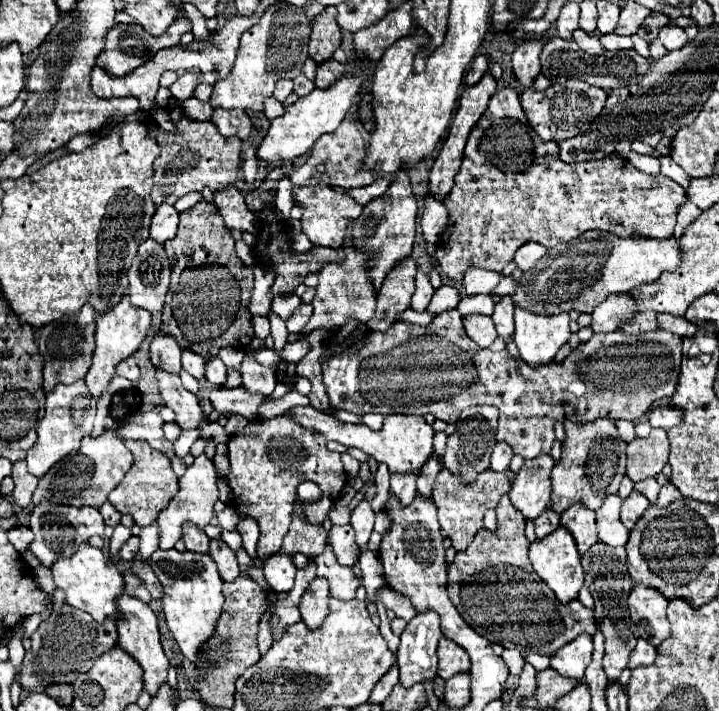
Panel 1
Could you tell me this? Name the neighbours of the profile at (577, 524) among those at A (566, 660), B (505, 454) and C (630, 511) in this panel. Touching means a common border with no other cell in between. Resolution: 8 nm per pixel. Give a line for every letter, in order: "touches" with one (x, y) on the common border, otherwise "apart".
A: apart
B: apart
C: apart

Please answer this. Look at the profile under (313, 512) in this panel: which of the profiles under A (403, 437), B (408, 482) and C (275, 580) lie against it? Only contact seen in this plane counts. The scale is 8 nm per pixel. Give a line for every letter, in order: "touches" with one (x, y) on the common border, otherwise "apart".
A: touches (305, 427)
B: apart
C: touches (269, 555)

